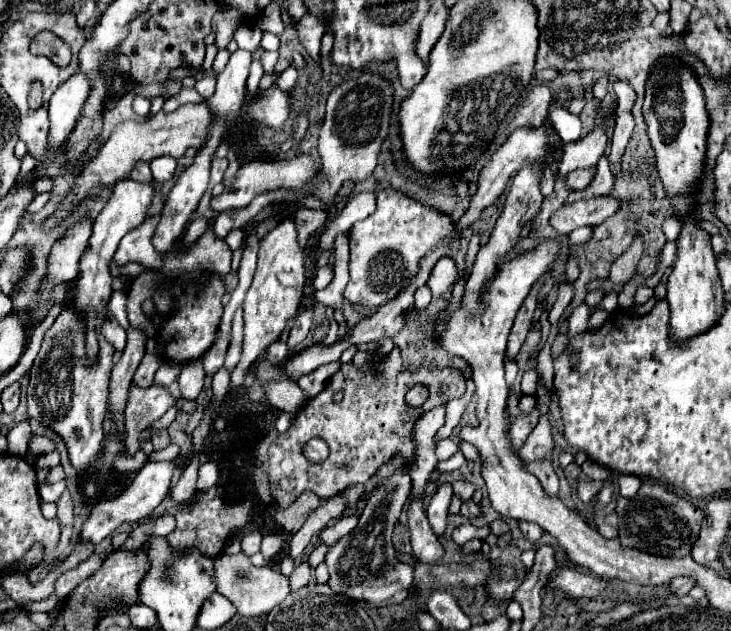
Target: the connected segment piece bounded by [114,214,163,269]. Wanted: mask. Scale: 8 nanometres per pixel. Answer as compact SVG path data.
M154 214L144 224L140 224L140 228L136 228L134 232L128 232L122 238L114 254L114 262L118 268L122 268L128 262L140 262L149 269L162 268L163 256L152 246L152 236L156 232L158 222L160 222L160 214Z

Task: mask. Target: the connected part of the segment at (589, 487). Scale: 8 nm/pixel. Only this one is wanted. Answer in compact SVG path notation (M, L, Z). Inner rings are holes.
M582 482L578 486L578 496L584 500L584 502L590 502L594 500L594 496L598 494L598 488L596 488L596 482Z

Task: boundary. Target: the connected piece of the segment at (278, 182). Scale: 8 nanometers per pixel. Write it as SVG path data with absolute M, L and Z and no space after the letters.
M300 156L300 158L286 160L286 162L254 160L254 162L248 162L248 164L240 166L240 170L236 172L236 178L232 182L232 188L224 190L220 196L214 196L210 200L210 206L212 206L214 212L224 212L224 210L230 210L230 208L244 208L258 194L268 192L268 190L276 190L276 188L300 188L300 190L304 190L316 174L318 174L318 170L314 168L314 160L310 156Z

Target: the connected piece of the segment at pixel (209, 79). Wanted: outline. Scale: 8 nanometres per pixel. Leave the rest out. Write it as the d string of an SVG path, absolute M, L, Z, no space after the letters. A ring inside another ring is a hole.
M206 76L206 78L202 78L202 80L196 82L196 90L198 90L198 94L204 100L208 100L214 94L214 86L216 86L216 78L214 76Z

